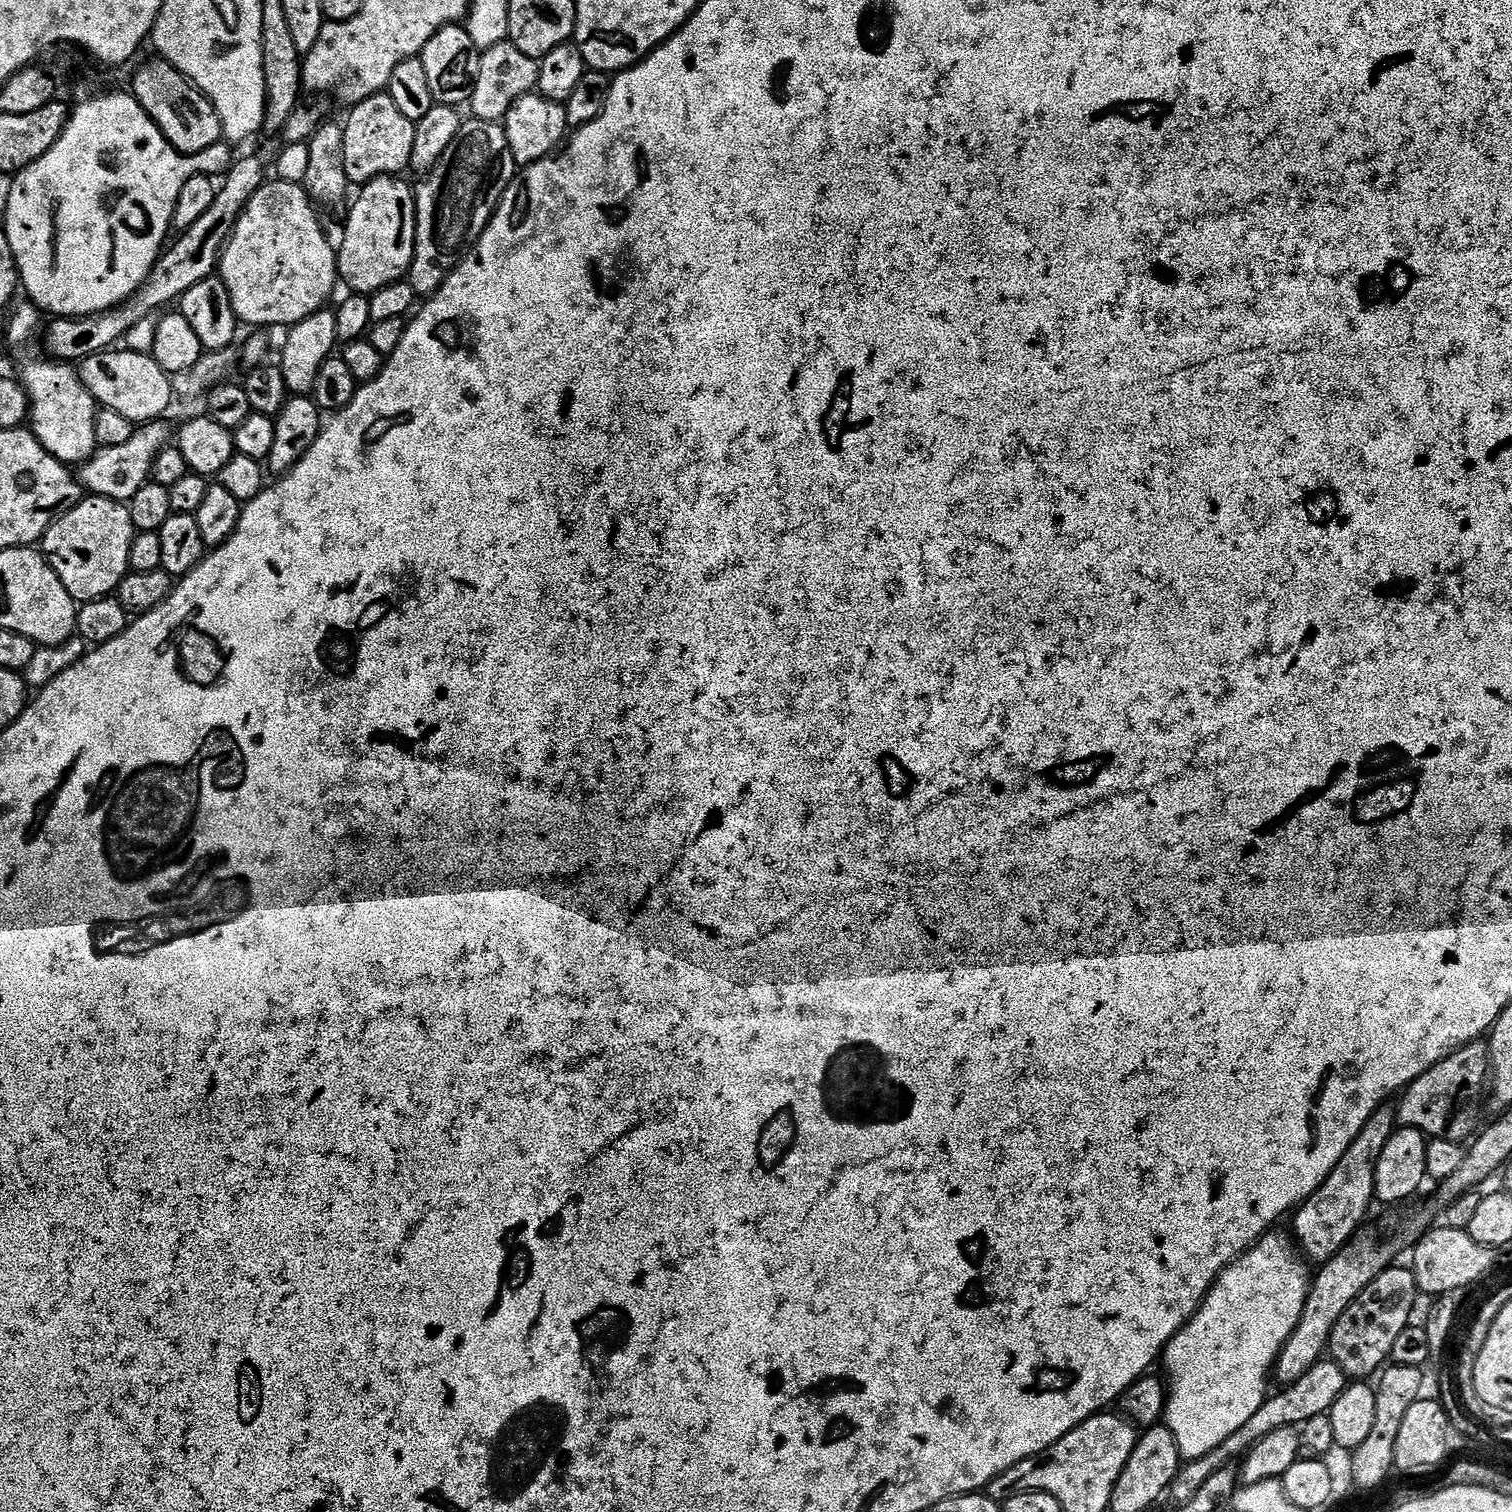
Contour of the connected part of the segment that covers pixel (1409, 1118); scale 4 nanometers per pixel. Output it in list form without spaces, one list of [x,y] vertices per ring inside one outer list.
[[[1487,1043],[1462,1046],[1457,1052],[1442,1058],[1442,1062],[1430,1066],[1430,1070],[1403,1089],[1398,1105],[1399,1123],[1406,1128],[1416,1128],[1428,1138],[1467,1141],[1477,1131],[1476,1103],[1480,1100],[1480,1091],[1483,1088],[1485,1091],[1489,1076]]]

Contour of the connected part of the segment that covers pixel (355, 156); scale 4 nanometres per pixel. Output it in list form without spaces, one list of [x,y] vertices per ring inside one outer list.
[[[377,94],[366,98],[351,109],[348,121],[343,121],[344,137],[342,154],[344,169],[353,185],[363,186],[369,180],[380,176],[395,176],[403,173],[411,162],[411,150],[414,148],[414,136],[417,121],[406,118],[394,98],[386,94]]]

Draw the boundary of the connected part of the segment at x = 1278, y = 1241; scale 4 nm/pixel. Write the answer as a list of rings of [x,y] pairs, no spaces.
[[[1276,1231],[1265,1232],[1248,1251],[1221,1272],[1188,1325],[1174,1334],[1172,1341],[1162,1349],[1163,1375],[1166,1377],[1166,1403],[1162,1420],[1174,1434],[1185,1461],[1202,1458],[1226,1442],[1230,1434],[1246,1426],[1246,1421],[1264,1405],[1270,1392],[1268,1376],[1270,1380],[1276,1359],[1280,1357],[1280,1349],[1302,1318],[1310,1287],[1309,1265],[1298,1251],[1293,1237]]]

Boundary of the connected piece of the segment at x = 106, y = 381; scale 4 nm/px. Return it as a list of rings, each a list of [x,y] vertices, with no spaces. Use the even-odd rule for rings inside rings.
[[[109,350],[99,352],[88,357],[79,365],[78,371],[87,387],[90,389],[92,396],[95,398],[100,408],[109,408],[118,410],[122,418],[130,418],[133,424],[144,426],[149,421],[159,421],[164,415],[163,412],[174,403],[172,392],[172,377],[169,373],[158,366],[158,362],[150,354],[144,356],[140,352],[116,352],[120,350]]]

